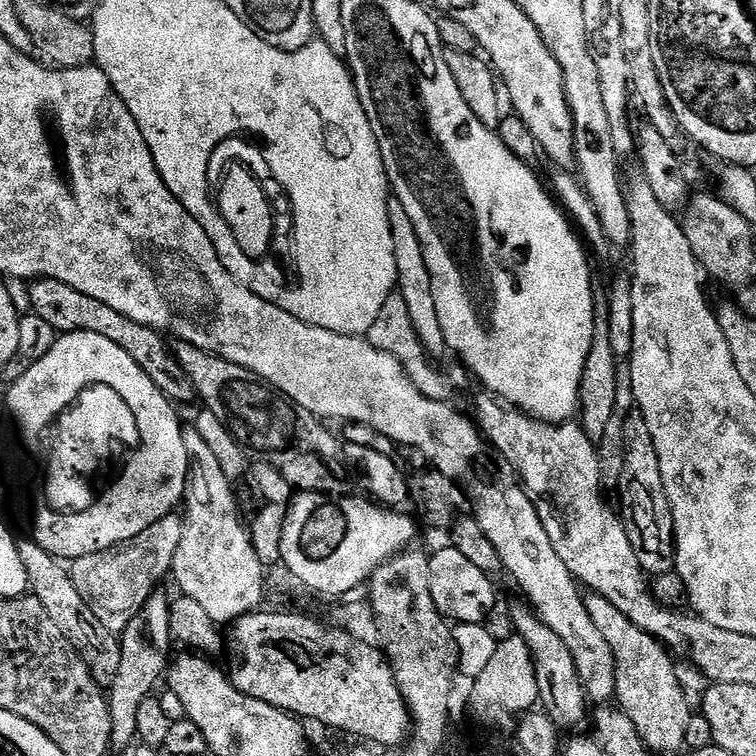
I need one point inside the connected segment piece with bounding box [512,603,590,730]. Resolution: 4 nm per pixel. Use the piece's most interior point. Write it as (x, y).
(561, 688)

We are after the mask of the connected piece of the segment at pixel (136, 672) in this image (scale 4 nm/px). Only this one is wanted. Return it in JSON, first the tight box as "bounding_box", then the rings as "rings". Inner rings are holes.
{"bounding_box":[106,590,174,753],"rings":[[[157,590],[146,602],[146,606],[138,614],[134,614],[130,626],[126,626],[126,630],[120,636],[122,663],[118,665],[118,674],[114,682],[106,688],[112,723],[110,748],[113,753],[124,752],[137,743],[138,706],[142,706],[142,702],[155,693],[152,691],[155,690],[156,683],[165,679],[170,667],[170,661],[174,656],[174,641],[170,630],[171,609],[170,596],[167,596],[164,590]]]}

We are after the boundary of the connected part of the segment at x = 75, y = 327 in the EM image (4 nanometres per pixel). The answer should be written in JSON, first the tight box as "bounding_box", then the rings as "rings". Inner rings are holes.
{"bounding_box":[28,280,197,405],"rings":[[[38,280],[29,288],[32,288],[28,292],[29,298],[32,299],[31,311],[35,315],[46,318],[46,322],[50,322],[50,326],[54,326],[57,333],[93,332],[102,334],[102,338],[110,338],[110,342],[122,346],[122,350],[126,350],[126,354],[130,354],[130,358],[134,358],[134,362],[138,362],[138,366],[142,366],[144,373],[156,383],[158,390],[162,390],[169,400],[180,405],[186,403],[187,400],[195,401],[197,399],[196,387],[192,385],[190,378],[177,362],[175,351],[170,344],[167,344],[169,341],[157,329],[142,326],[138,322],[118,314],[118,310],[110,310],[110,306],[57,280]]]}

